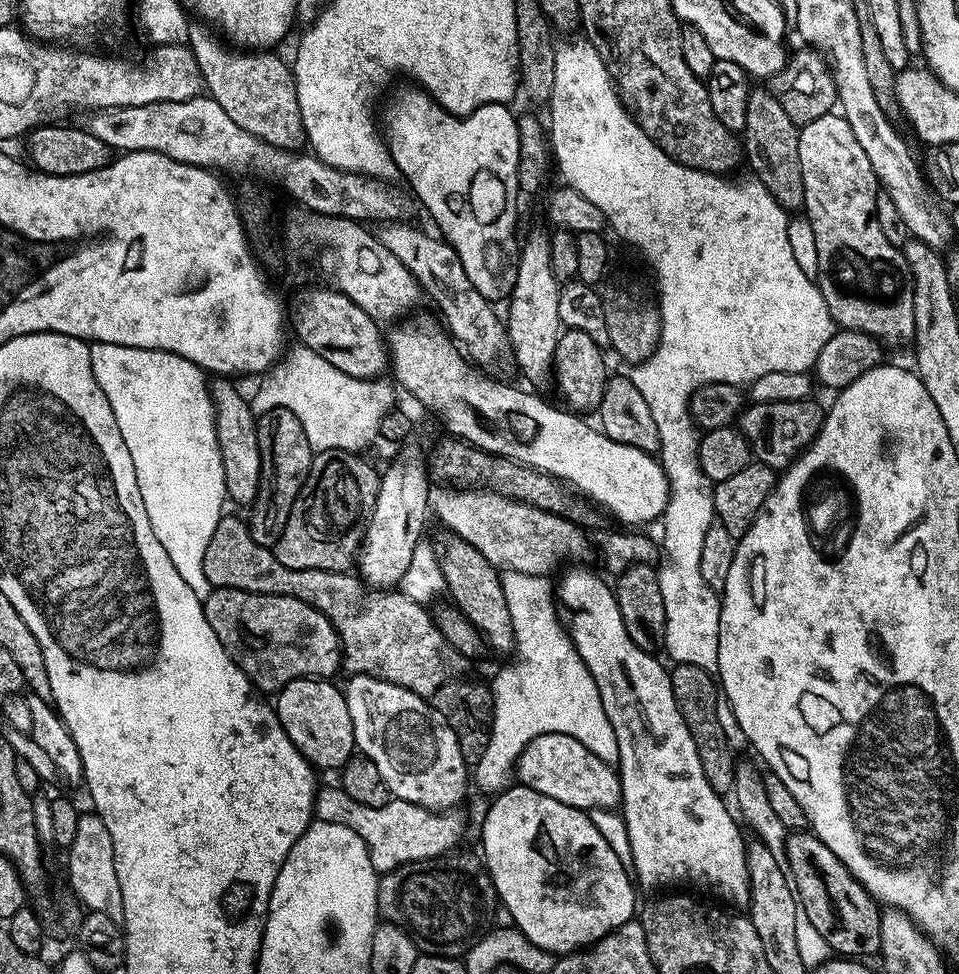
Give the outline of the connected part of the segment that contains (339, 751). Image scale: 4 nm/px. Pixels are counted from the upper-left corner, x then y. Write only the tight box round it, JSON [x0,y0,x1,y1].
[274,678,357,770]

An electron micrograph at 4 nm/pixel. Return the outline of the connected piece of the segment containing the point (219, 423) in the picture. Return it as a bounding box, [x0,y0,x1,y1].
[211,378,262,506]

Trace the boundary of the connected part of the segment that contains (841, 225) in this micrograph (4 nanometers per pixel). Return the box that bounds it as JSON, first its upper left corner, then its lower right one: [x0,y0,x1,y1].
[798,112,916,345]

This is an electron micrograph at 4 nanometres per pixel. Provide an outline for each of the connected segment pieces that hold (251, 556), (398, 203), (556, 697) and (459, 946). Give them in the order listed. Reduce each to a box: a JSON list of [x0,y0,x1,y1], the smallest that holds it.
[[204,515,470,698],[82,94,414,222],[474,572,619,794],[379,855,496,957]]

